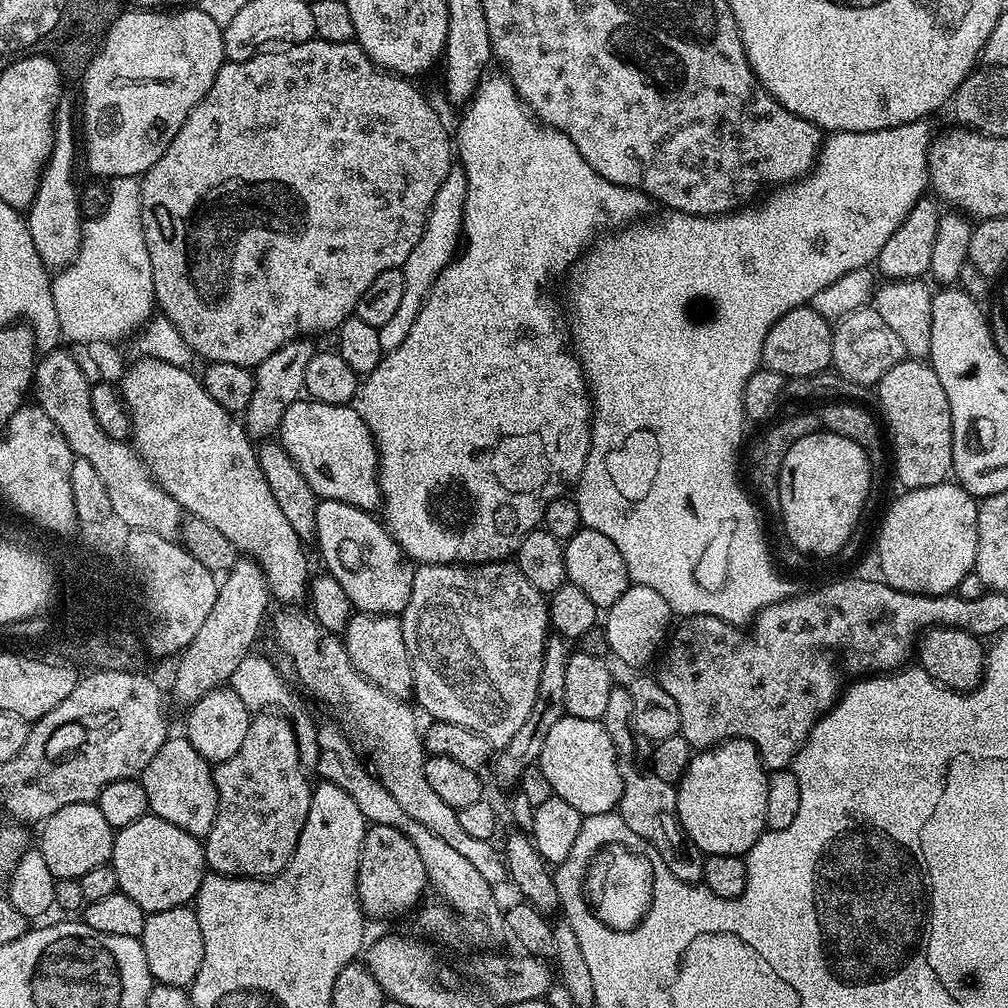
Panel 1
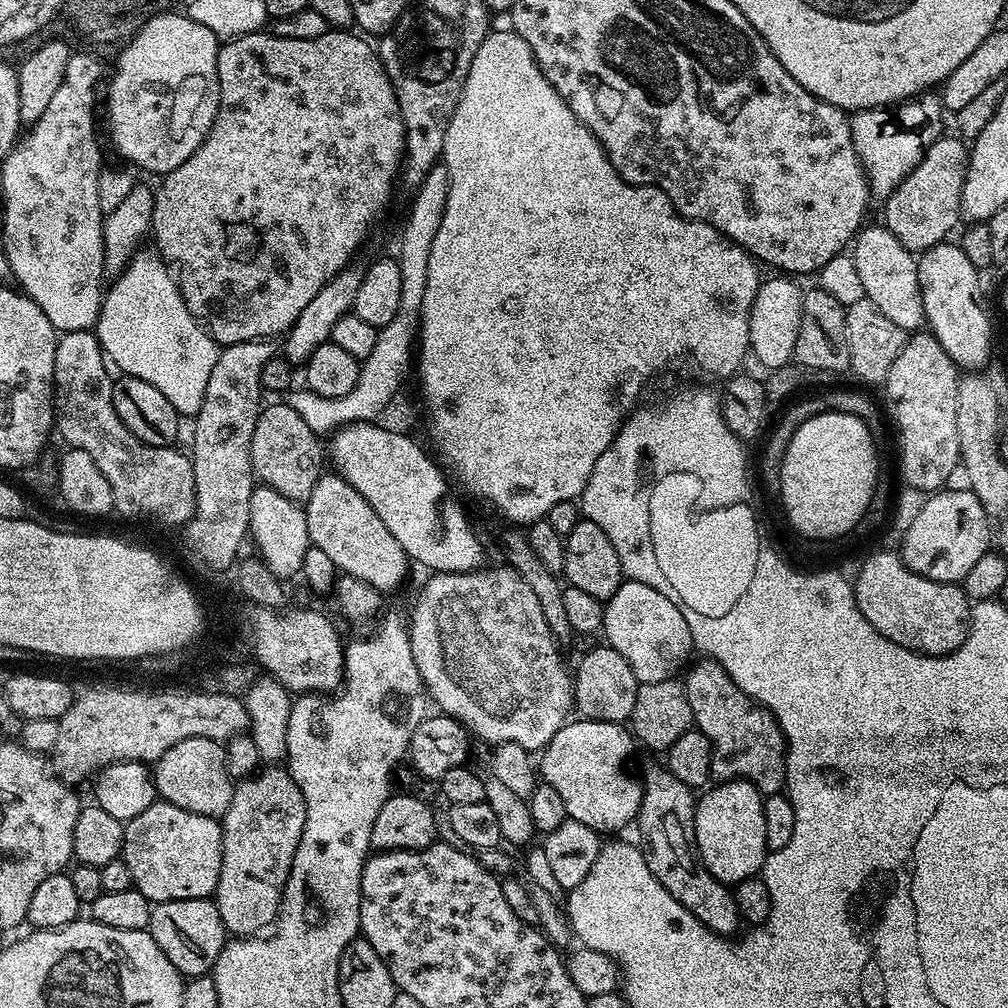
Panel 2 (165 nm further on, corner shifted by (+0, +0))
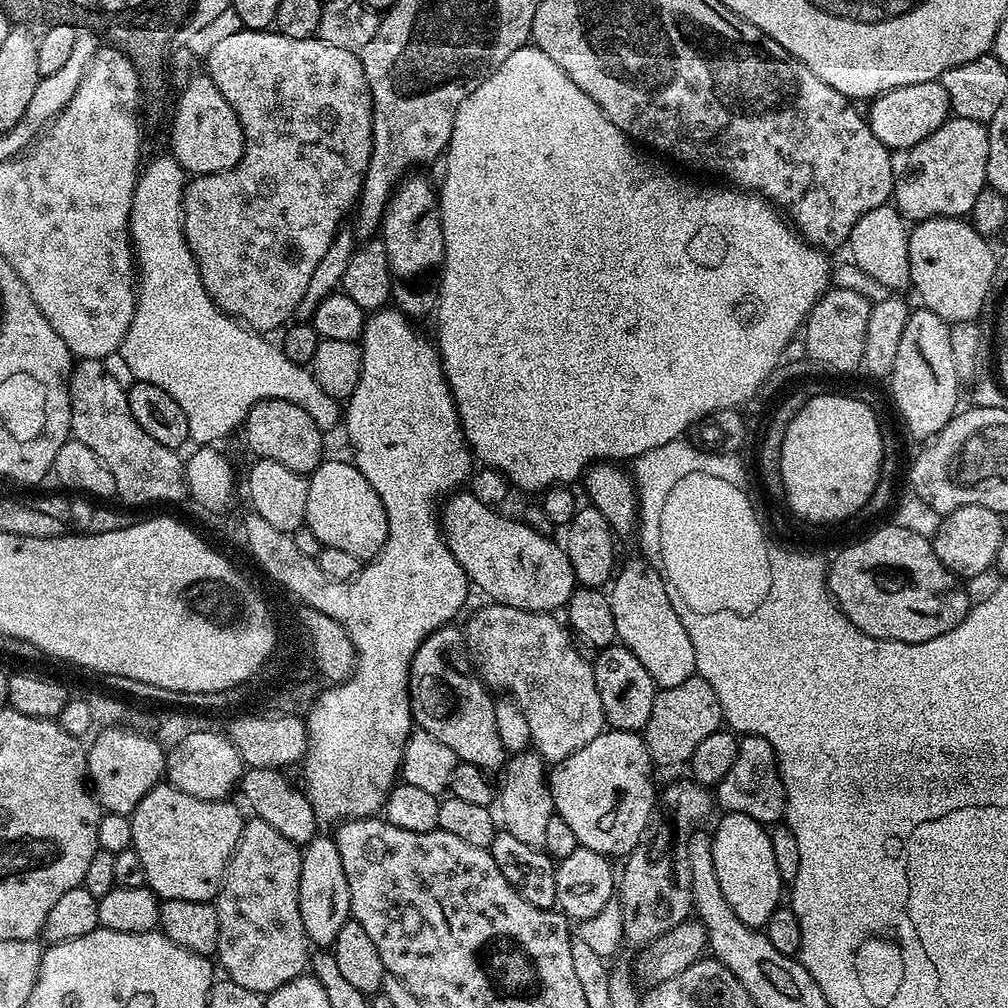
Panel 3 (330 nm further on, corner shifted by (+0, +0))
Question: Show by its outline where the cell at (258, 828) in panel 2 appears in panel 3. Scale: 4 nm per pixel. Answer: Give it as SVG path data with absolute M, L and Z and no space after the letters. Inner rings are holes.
M252 818L245 823L238 846L228 861L224 881L220 883L220 891L214 901L220 927L215 955L220 956L220 964L224 967L223 975L251 992L267 994L278 990L305 975L309 967L310 941L298 906L301 855L298 845L274 830L270 822Z

